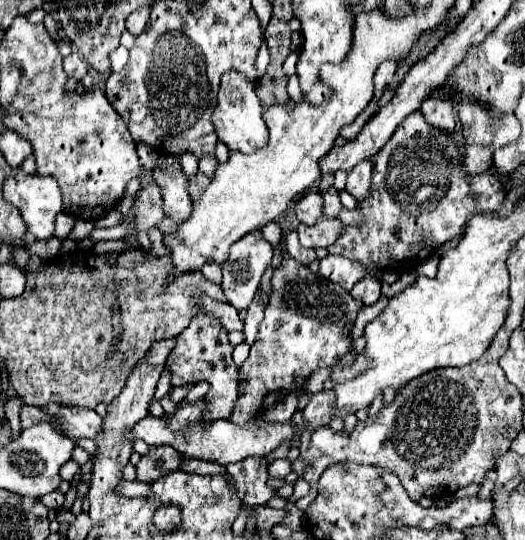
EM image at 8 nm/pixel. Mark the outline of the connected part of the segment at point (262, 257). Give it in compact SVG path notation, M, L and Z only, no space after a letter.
M261 229L247 233L231 245L229 259L223 263L223 293L237 309L247 309L257 291L265 267L271 263L273 249L265 241Z

